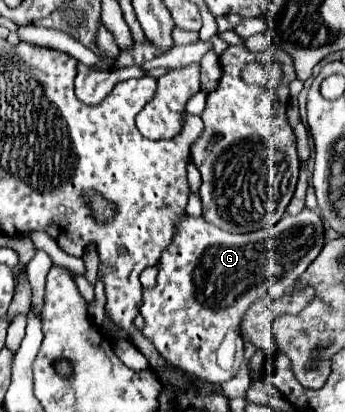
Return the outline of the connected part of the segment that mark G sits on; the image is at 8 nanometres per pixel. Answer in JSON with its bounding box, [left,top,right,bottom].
[140,207,324,385]

